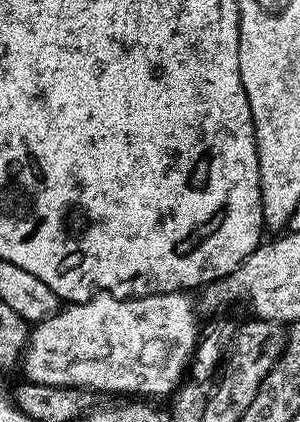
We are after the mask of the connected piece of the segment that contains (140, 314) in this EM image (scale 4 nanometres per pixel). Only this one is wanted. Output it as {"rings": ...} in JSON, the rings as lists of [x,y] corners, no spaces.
{"rings":[[[186,292],[182,293],[158,293],[157,295],[149,295],[148,297],[112,297],[109,293],[96,293],[94,297],[91,297],[87,301],[81,301],[78,303],[68,304],[66,307],[60,308],[58,313],[54,313],[51,317],[46,317],[44,321],[38,322],[30,330],[29,336],[27,338],[27,347],[21,358],[21,369],[24,369],[26,380],[36,381],[37,383],[49,383],[50,385],[60,385],[61,387],[81,387],[82,389],[93,389],[96,394],[103,395],[103,393],[148,393],[151,397],[159,397],[164,393],[164,395],[170,395],[174,393],[176,387],[179,386],[180,381],[183,380],[186,371],[187,364],[190,363],[192,355],[195,353],[195,344],[198,343],[201,336],[201,325],[195,322],[195,309],[197,313],[197,305],[190,301],[188,294]]]}

